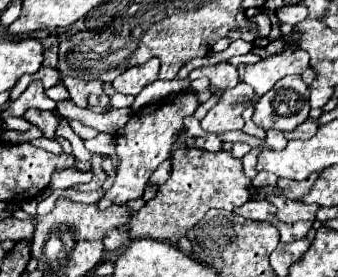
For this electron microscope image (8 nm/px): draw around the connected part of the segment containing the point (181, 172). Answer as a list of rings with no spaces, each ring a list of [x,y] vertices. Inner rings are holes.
[[[185,147],[175,151],[171,161],[173,161],[171,177],[159,187],[157,195],[133,215],[127,227],[117,227],[113,231],[113,237],[111,231],[107,231],[103,241],[107,251],[117,251],[125,247],[131,239],[139,237],[159,239],[177,245],[177,241],[185,237],[187,231],[193,229],[209,209],[233,211],[235,207],[241,207],[251,199],[251,187],[249,187],[251,179],[245,177],[241,161],[227,151],[211,153],[197,147]]]

